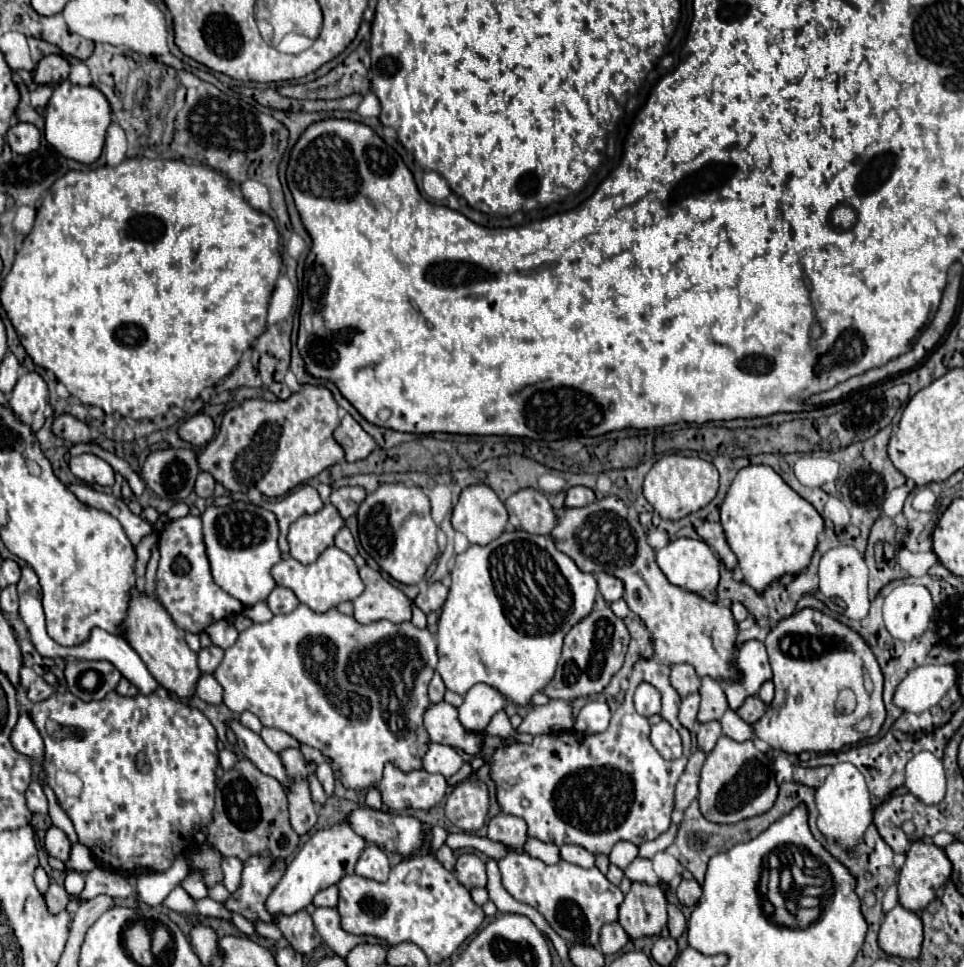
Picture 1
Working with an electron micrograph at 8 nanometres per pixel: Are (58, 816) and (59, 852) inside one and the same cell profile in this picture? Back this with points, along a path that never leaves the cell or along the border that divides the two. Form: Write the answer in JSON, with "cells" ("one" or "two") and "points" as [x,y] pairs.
{"cells":"two","points":[[51,823],[59,827],[59,829],[65,831],[65,833],[69,836],[69,839],[72,842]]}

